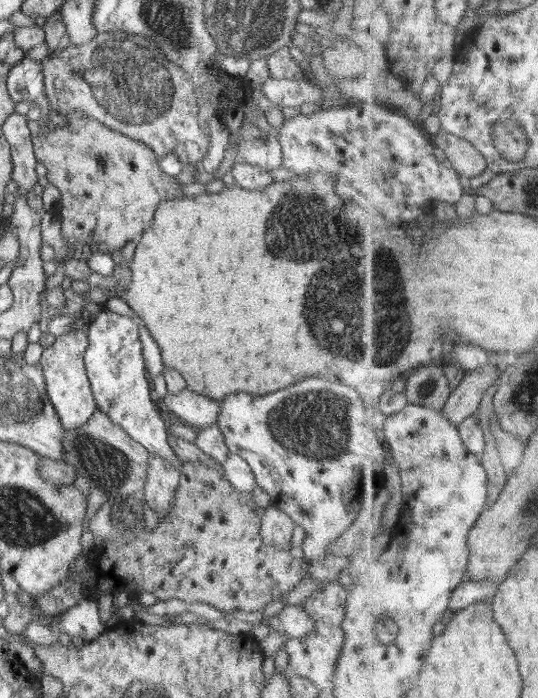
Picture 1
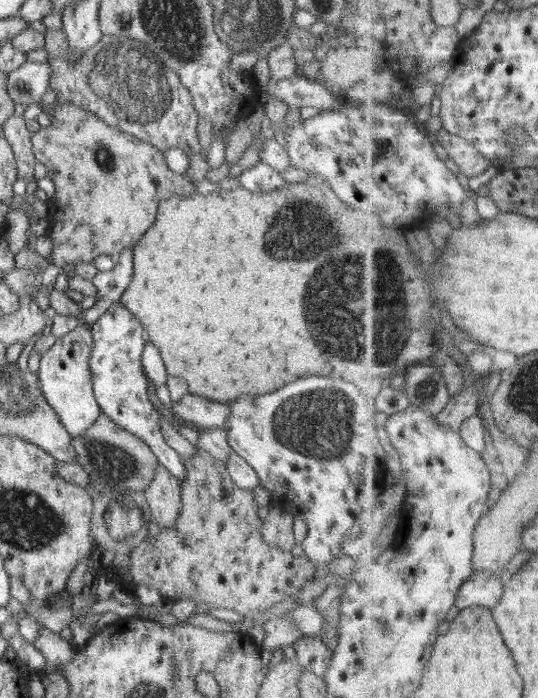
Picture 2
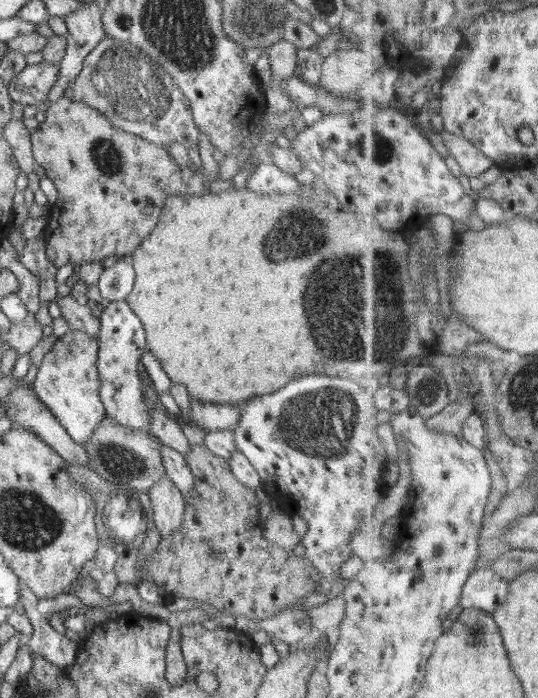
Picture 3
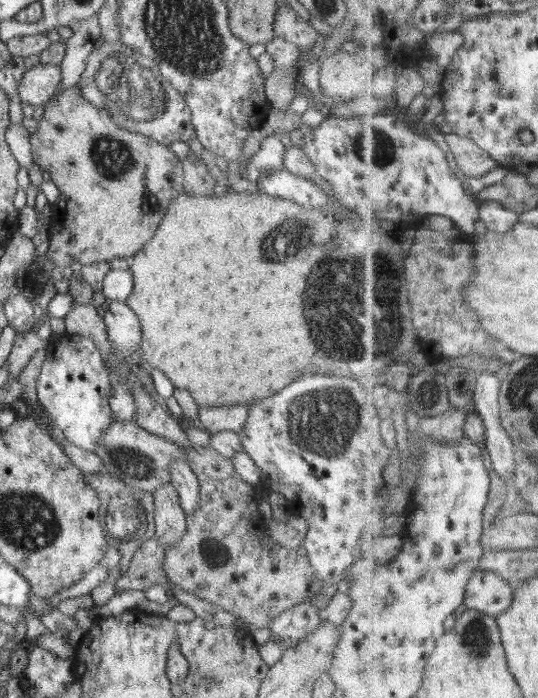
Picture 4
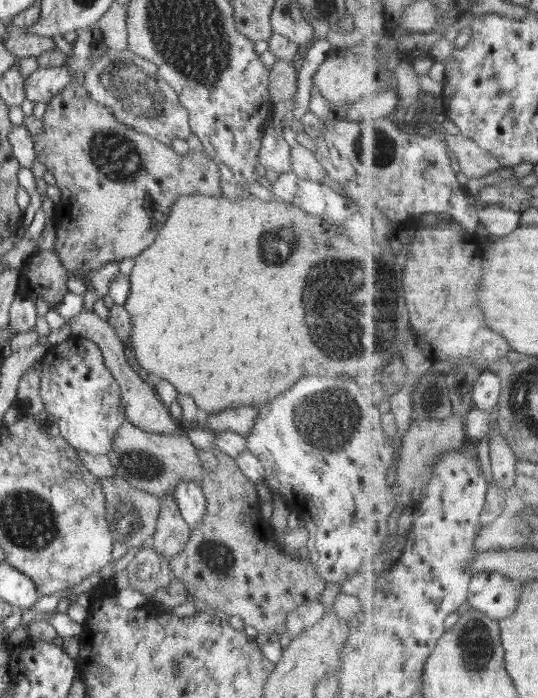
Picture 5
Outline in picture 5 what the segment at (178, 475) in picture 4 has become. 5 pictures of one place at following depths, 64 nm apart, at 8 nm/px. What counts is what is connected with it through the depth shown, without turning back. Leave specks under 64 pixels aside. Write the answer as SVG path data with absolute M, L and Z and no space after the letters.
M181 480L176 485L173 496L189 531L203 522L207 513L207 502L200 484L191 480Z

